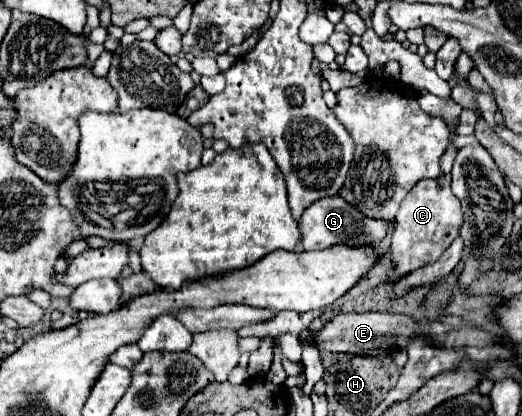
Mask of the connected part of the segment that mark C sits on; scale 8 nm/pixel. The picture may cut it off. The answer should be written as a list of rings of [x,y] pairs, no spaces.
[[[439,175],[435,179],[419,181],[411,193],[403,199],[401,209],[395,217],[395,231],[391,243],[391,271],[387,273],[387,281],[395,281],[415,271],[417,267],[429,265],[441,257],[441,253],[453,243],[459,233],[463,221],[461,203],[451,193],[451,177]]]

